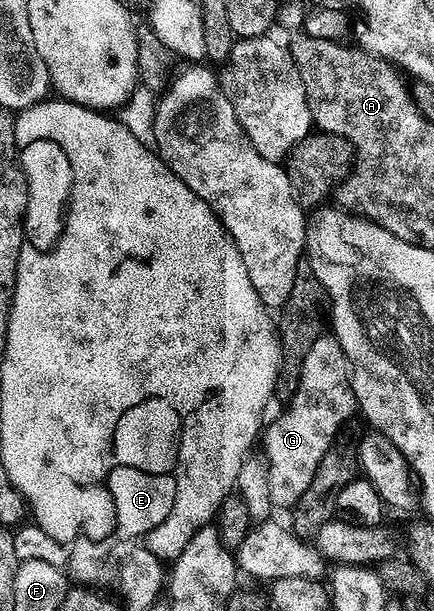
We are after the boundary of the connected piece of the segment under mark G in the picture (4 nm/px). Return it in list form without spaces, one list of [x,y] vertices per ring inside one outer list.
[[[330,334],[320,335],[317,341],[313,341],[309,353],[305,353],[299,384],[293,397],[286,400],[284,407],[287,408],[271,424],[266,424],[261,435],[261,447],[263,443],[263,451],[267,454],[265,464],[268,471],[269,497],[276,508],[291,509],[301,497],[301,493],[309,489],[313,473],[317,473],[317,465],[321,465],[321,461],[332,450],[331,442],[334,441],[335,434],[342,429],[343,422],[357,411],[355,394],[351,388],[351,364],[347,362],[341,345]]]

